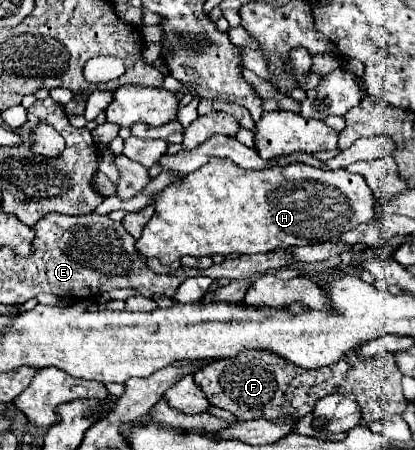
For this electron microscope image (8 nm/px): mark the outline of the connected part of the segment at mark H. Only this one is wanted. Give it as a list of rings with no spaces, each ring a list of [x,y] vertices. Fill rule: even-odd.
[[[211,157],[201,169],[183,175],[177,185],[169,183],[163,191],[153,195],[153,205],[155,215],[143,227],[135,247],[143,257],[159,259],[161,265],[171,265],[185,255],[265,253],[287,245],[315,245],[323,241],[337,243],[353,225],[375,217],[371,189],[361,175],[353,175],[347,169],[323,171],[305,163],[289,163],[285,167],[245,171],[225,157]]]

